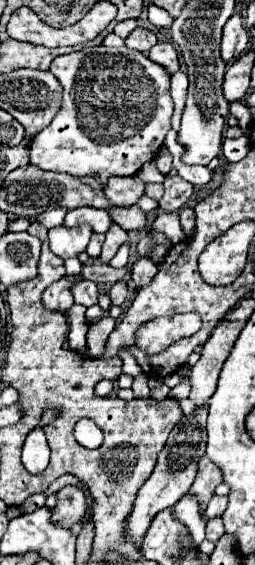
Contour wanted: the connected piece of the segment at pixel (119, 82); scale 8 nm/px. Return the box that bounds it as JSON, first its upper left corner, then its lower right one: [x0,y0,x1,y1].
[31,44,173,188]

